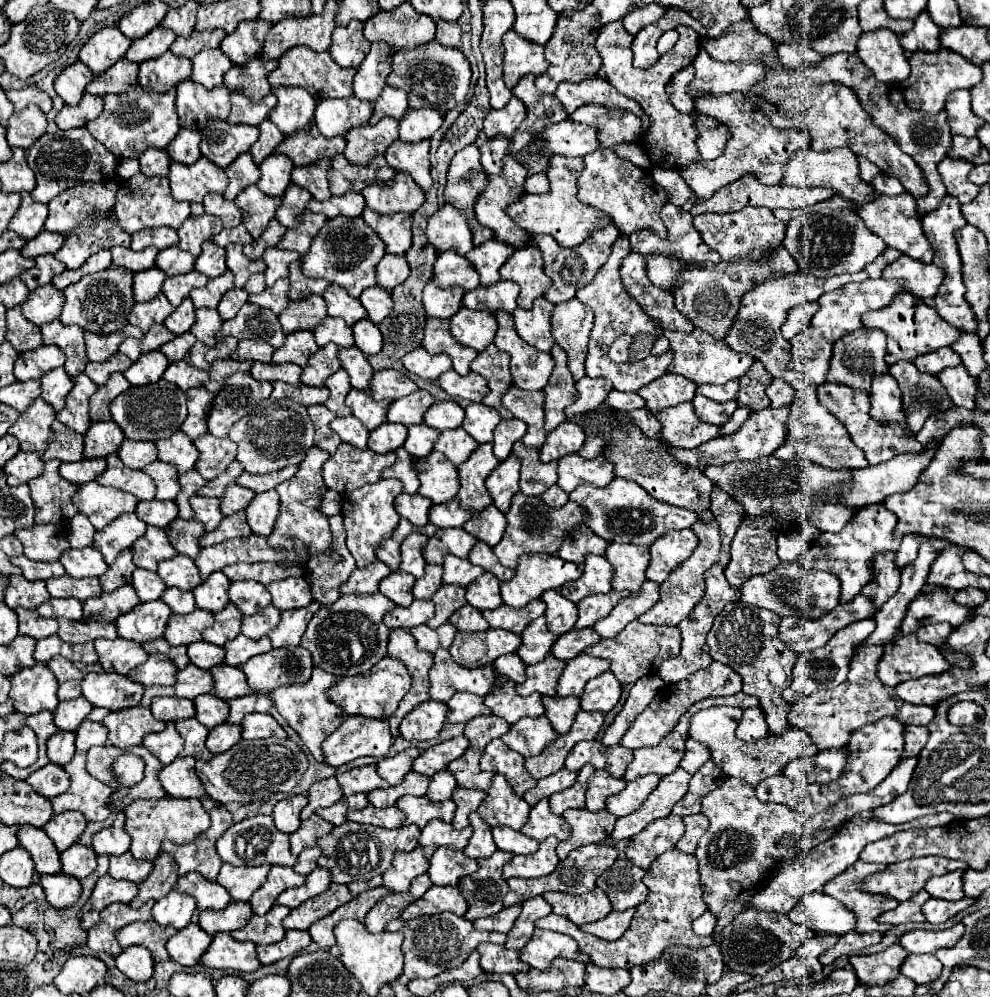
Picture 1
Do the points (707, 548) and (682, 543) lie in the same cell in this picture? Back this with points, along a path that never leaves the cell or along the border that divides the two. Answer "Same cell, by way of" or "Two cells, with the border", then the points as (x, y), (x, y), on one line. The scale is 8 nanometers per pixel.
Two cells, with the border (660, 585), (667, 580), (669, 574), (679, 564), (682, 564), (697, 547), (699, 537), (691, 527)

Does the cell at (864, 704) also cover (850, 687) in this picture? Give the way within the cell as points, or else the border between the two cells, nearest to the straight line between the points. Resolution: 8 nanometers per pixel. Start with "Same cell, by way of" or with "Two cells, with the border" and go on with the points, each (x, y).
Same cell, by way of (851, 700)

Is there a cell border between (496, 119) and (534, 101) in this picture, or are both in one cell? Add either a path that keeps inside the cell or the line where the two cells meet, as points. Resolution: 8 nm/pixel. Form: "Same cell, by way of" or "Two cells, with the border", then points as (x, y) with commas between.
Two cells, with the border (511, 139), (516, 135), (517, 130), (521, 127), (527, 115), (523, 101), (513, 96)

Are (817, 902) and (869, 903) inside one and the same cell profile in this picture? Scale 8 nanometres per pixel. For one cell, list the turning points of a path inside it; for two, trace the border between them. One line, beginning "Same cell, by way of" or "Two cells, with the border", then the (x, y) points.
Two cells, with the border (823, 891), (825, 894), (839, 900), (850, 911), (855, 912), (857, 915), (855, 931)

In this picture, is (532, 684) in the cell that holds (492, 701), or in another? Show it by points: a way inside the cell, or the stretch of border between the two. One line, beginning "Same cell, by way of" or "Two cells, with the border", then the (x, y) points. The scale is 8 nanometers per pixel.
Two cells, with the border (517, 684), (516, 691), (517, 694), (520, 694), (521, 696), (527, 697), (534, 693), (542, 694), (542, 696)

